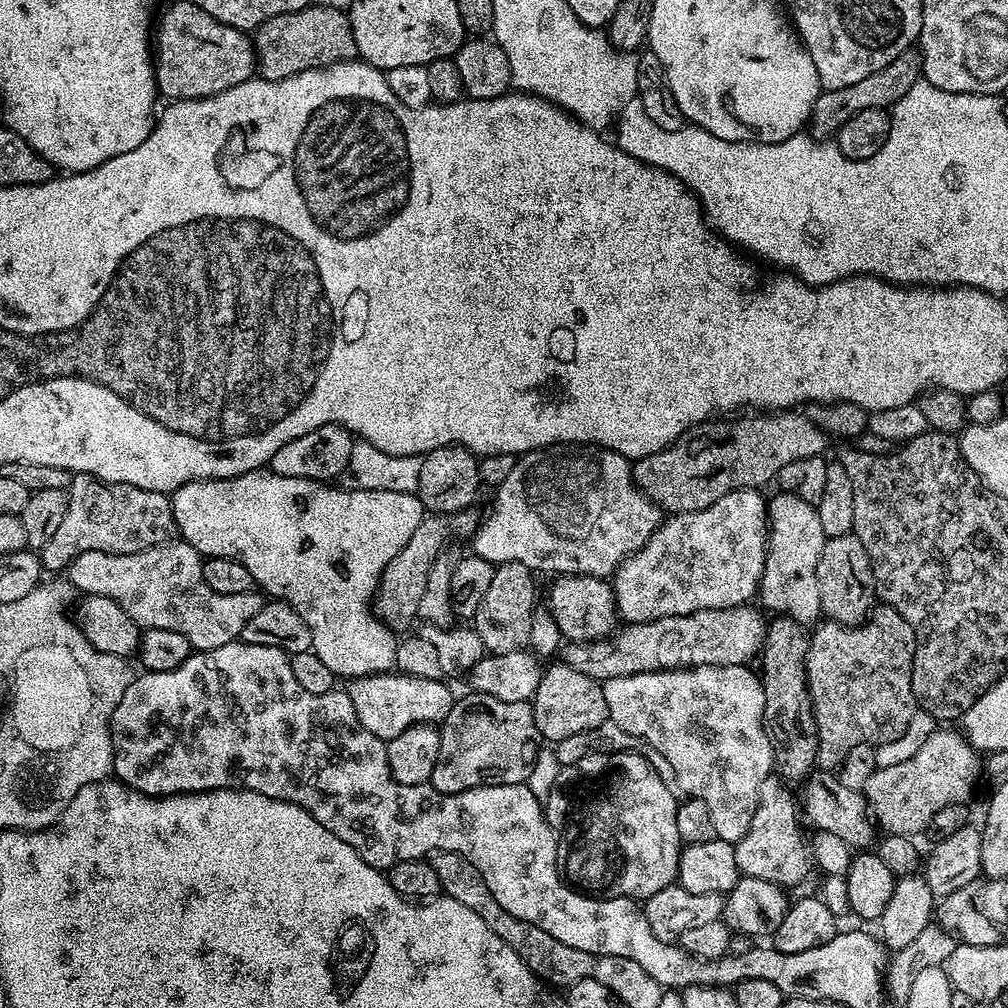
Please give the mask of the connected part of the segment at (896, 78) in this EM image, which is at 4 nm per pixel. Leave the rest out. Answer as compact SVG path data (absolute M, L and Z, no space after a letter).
M909 50L898 54L898 58L890 62L890 66L882 66L882 70L870 74L870 78L862 78L862 82L854 82L854 86L842 86L842 90L829 92L821 91L812 107L811 135L816 138L832 138L840 131L841 126L850 122L850 118L862 110L891 109L892 105L897 104L902 98L902 94L906 94L906 90L910 90L910 86L914 86L916 81L921 79L921 76L919 51Z

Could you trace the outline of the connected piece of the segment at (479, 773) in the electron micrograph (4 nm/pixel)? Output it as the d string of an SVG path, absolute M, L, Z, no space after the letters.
M469 691L455 701L439 725L438 762L430 781L443 796L481 788L483 784L523 784L530 778L542 737L534 722L531 703L502 702L481 692Z

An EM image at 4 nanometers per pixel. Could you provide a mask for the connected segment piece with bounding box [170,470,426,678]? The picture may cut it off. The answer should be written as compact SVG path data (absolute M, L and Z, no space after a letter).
M257 470L225 480L191 480L171 493L170 499L179 539L183 540L185 544L194 546L194 550L198 550L201 557L217 556L242 562L242 566L246 566L246 570L250 570L250 574L254 574L256 588L261 593L277 600L283 600L291 608L298 610L302 622L306 622L306 626L310 630L312 639L310 651L318 654L318 658L322 658L323 664L337 678L378 676L382 672L390 672L395 669L398 640L392 629L386 628L382 621L376 619L376 613L371 609L372 599L376 596L376 588L380 584L382 570L386 570L386 562L390 562L390 558L394 558L394 554L398 554L398 550L402 550L402 546L406 546L406 542L410 542L414 530L418 530L418 526L424 520L426 509L422 506L419 496L411 492L398 494L394 490L345 490L340 486L332 487L336 486L328 482L307 480L306 478L286 478L271 470Z

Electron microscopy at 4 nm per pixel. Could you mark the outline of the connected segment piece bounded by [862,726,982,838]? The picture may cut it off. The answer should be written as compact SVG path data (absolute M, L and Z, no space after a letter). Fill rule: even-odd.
M937 727L910 758L877 767L876 772L866 778L862 795L881 833L916 838L927 829L930 818L934 818L942 806L971 801L972 787L982 776L982 756L959 731L951 732L948 728L951 727Z

